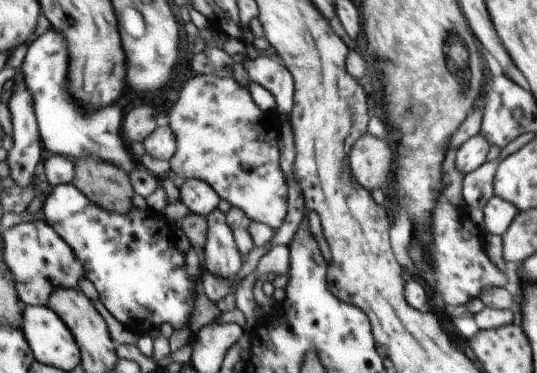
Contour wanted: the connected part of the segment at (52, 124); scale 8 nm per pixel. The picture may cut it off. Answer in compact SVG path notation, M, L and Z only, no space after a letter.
M52 31L46 33L29 43L29 47L20 71L24 81L30 89L33 100L34 116L41 146L46 154L63 156L71 161L85 156L92 156L98 160L113 164L122 172L130 174L139 164L130 154L127 143L120 139L120 123L122 113L114 105L104 107L92 115L86 115L80 107L76 107L66 95L66 49L64 39Z

